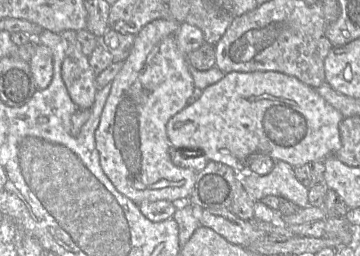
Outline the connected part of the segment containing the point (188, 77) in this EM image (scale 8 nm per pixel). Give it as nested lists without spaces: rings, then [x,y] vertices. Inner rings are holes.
[[[157,19],[146,24],[135,35],[129,56],[111,82],[111,91],[95,133],[96,148],[103,171],[115,188],[136,204],[155,200],[173,202],[188,198],[196,182],[197,172],[178,167],[172,162],[170,156],[172,146],[167,134],[168,121],[187,106],[187,101],[195,89],[187,58],[177,46],[180,24],[175,20]]]

